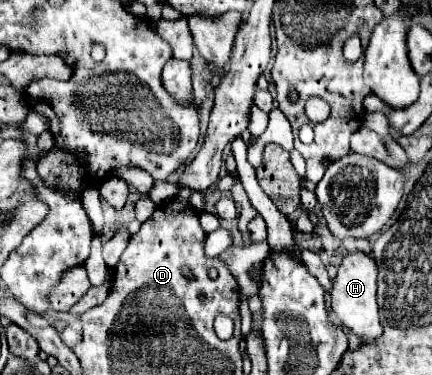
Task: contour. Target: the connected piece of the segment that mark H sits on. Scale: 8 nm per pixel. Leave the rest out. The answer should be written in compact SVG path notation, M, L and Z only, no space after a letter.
M353 251L343 257L343 263L337 271L337 277L333 281L331 289L331 309L339 315L343 325L357 333L361 339L375 339L383 333L379 315L377 315L377 263L373 259L373 253Z

